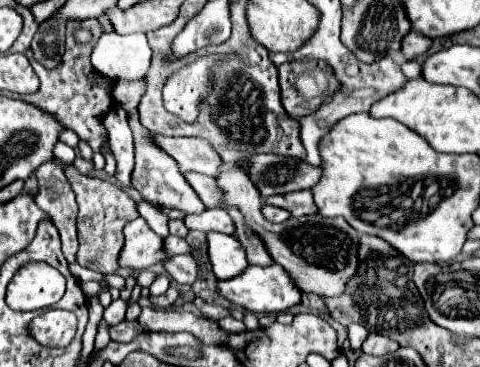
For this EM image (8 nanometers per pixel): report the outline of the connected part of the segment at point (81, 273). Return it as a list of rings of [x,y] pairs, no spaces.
[[[77,262],[69,264],[68,268],[73,277],[80,283],[96,280],[100,283],[104,291],[109,290],[109,287],[107,284],[105,284],[105,281],[103,280],[102,274],[100,272],[95,272],[89,268],[82,267]]]

